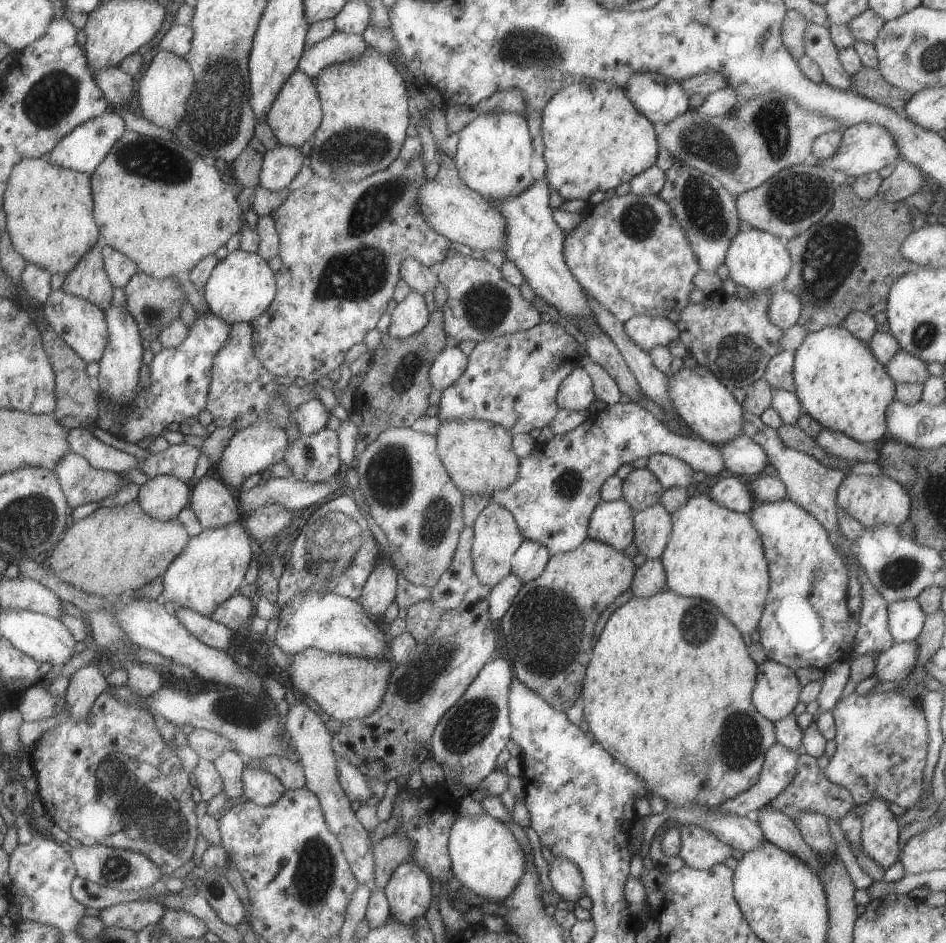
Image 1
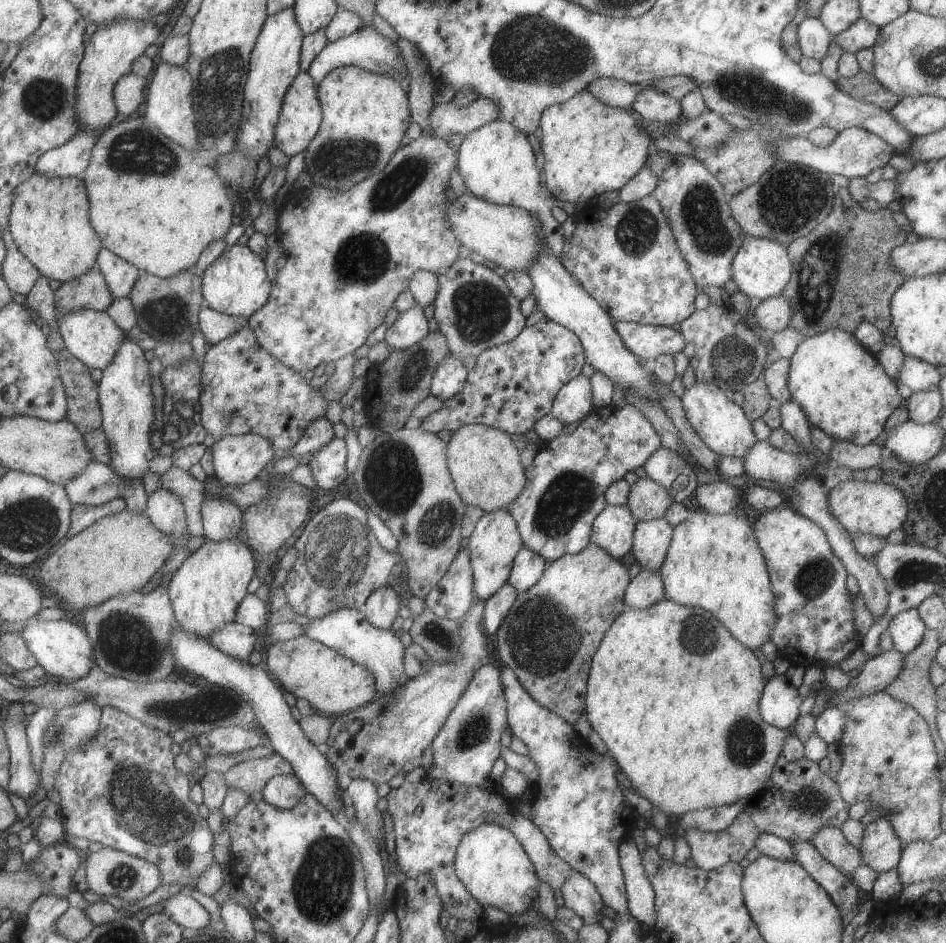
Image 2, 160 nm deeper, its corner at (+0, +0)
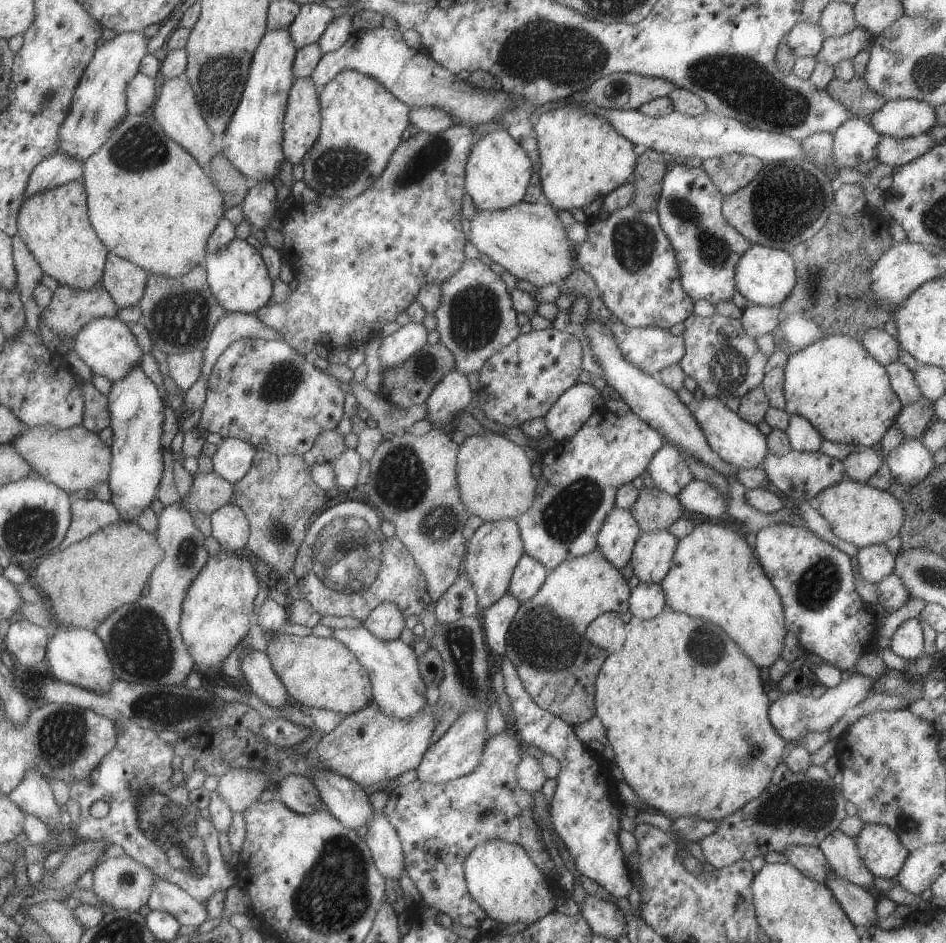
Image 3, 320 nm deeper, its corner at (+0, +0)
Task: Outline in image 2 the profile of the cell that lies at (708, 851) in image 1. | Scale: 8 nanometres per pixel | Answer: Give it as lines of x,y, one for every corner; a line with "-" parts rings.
781,754
775,761
772,773
756,795
746,800
741,813
723,830
703,832
685,829
683,838
690,848
690,857
696,868
719,869
729,861
737,864
753,848
758,834
775,835
788,840
810,842
821,827
837,827
848,819
848,804
841,798
837,782
827,773
821,772
817,763
803,757
800,761
788,763

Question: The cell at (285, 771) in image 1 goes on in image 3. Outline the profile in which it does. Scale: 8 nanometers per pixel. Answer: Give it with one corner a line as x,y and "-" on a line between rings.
231,769
219,777
215,791
232,813
242,813
267,788
268,778
254,770

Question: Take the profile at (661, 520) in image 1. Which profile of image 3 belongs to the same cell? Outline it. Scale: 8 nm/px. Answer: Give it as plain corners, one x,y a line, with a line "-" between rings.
668,529
641,532
632,548
632,574
639,582
660,584
671,566
677,543
678,538

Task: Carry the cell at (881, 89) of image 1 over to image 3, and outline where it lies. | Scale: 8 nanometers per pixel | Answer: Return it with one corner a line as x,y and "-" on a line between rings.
854,76
847,82
833,77
825,91
831,98
839,101
850,115
866,123
869,123
871,114
887,102
880,94
871,90
862,77

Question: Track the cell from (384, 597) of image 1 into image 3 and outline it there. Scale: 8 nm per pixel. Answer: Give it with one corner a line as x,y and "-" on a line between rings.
378,604
361,624
381,642
399,639
404,627
404,616
393,604

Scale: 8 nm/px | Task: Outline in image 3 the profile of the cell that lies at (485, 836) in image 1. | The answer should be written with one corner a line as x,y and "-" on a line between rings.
500,840
486,842
476,846
463,863
464,879
467,890
473,900
485,911
486,916
497,923
513,924
524,922
527,925
543,918
555,908
557,896
554,885
549,883
546,876
529,860
526,850
521,846

